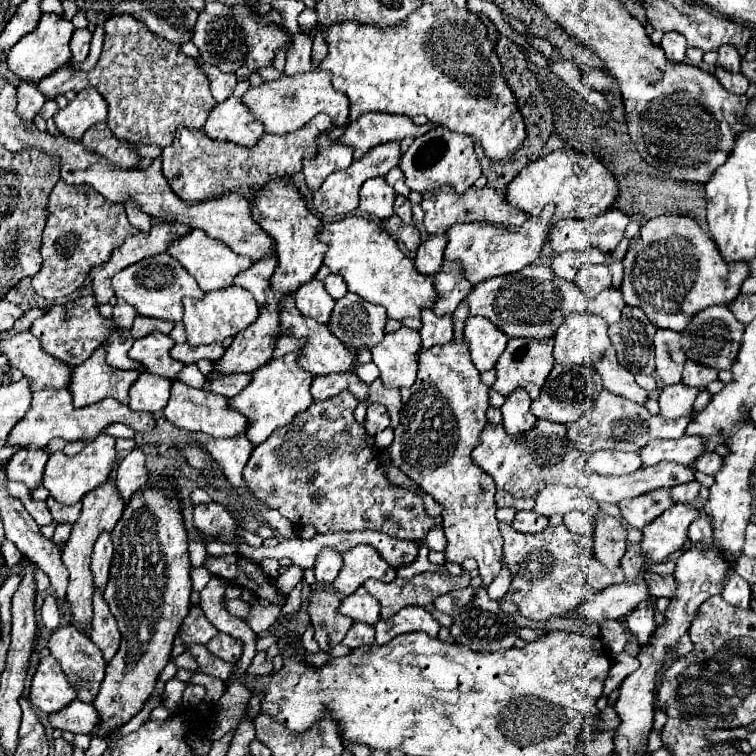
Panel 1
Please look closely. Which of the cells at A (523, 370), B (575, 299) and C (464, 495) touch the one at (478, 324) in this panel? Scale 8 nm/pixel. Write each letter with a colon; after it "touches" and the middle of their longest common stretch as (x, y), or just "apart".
A: touches (501, 354)
B: touches (492, 323)
C: touches (470, 355)

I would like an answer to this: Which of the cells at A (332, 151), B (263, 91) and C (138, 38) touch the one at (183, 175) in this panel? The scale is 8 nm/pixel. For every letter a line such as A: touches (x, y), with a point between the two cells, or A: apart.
A: touches (316, 151)
B: touches (304, 125)
C: touches (175, 132)

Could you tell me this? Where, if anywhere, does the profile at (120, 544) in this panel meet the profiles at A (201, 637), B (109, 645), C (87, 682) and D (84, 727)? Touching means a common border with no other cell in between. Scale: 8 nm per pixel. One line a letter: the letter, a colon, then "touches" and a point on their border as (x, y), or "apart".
A: touches (183, 620)
B: touches (116, 624)
C: touches (101, 683)
D: touches (100, 718)

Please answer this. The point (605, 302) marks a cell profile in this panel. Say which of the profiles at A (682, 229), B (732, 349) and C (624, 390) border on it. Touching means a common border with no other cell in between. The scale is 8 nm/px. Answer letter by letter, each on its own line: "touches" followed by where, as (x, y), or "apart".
A: touches (623, 297)
B: apart
C: apart

